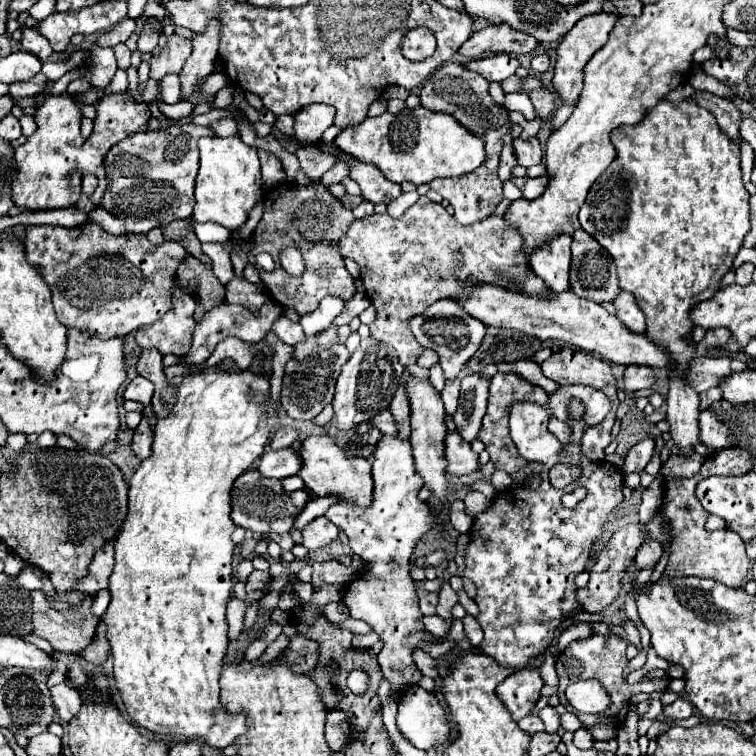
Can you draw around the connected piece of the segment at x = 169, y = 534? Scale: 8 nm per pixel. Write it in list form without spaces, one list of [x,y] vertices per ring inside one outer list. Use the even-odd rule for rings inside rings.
[[[217,366],[205,370],[199,376],[187,376],[181,386],[179,386],[179,396],[177,404],[173,406],[171,414],[163,420],[159,420],[153,428],[153,446],[151,446],[151,456],[145,458],[139,466],[139,470],[133,474],[129,480],[129,514],[125,518],[123,530],[115,540],[115,568],[109,578],[109,592],[111,592],[111,604],[107,612],[103,614],[101,622],[107,626],[107,640],[111,644],[113,660],[115,660],[115,688],[121,694],[121,700],[125,704],[127,714],[131,716],[137,726],[147,728],[153,734],[169,736],[173,742],[187,742],[187,740],[197,740],[203,744],[211,744],[213,748],[223,750],[225,746],[233,744],[239,734],[243,734],[245,724],[243,716],[229,716],[221,702],[219,702],[219,674],[221,674],[221,664],[227,654],[227,622],[225,622],[225,606],[227,600],[233,594],[233,548],[235,544],[231,542],[231,534],[235,530],[235,524],[231,522],[231,500],[229,492],[239,474],[243,474],[263,452],[265,444],[269,440],[269,428],[267,428],[267,406],[265,396],[269,392],[269,382],[251,374],[249,370],[243,372],[221,372]],[[247,390],[253,390],[255,396],[247,398]]]

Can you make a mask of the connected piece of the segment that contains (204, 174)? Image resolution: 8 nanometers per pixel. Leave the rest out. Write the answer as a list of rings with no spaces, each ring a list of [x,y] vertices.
[[[201,138],[201,168],[195,184],[195,222],[217,222],[229,230],[239,230],[261,194],[261,168],[257,150],[243,144],[239,138]]]

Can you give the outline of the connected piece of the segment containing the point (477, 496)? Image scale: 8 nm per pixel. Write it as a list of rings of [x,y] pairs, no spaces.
[[[479,491],[469,492],[463,501],[470,515],[477,515],[486,510],[490,505],[490,501],[487,497]]]

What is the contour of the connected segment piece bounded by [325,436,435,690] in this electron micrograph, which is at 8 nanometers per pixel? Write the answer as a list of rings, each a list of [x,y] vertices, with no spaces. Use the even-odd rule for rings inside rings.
[[[383,436],[375,448],[373,460],[373,504],[367,510],[359,506],[333,504],[325,516],[339,526],[347,538],[353,554],[371,562],[371,572],[355,578],[343,594],[343,602],[351,612],[351,618],[365,620],[383,640],[383,650],[379,654],[379,666],[393,690],[399,686],[417,684],[421,672],[415,668],[411,652],[423,640],[433,642],[431,634],[425,634],[419,612],[419,596],[415,592],[415,582],[409,576],[409,560],[417,540],[433,528],[431,510],[425,502],[417,498],[423,488],[413,464],[409,440],[397,436]]]

